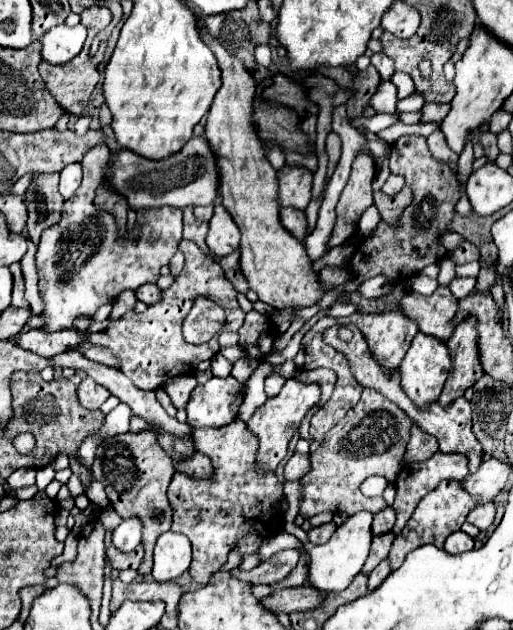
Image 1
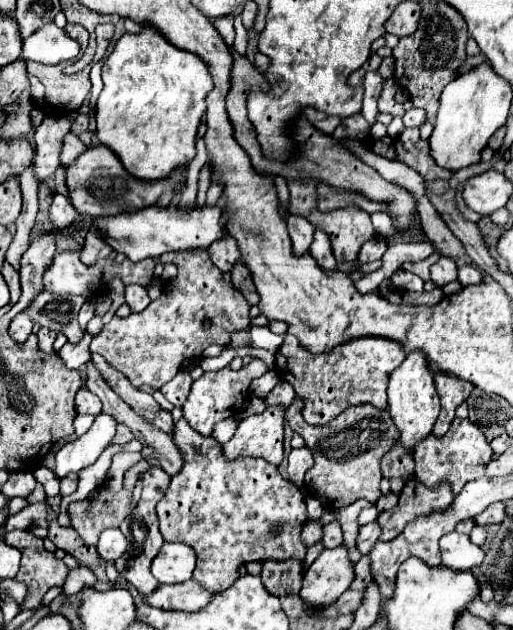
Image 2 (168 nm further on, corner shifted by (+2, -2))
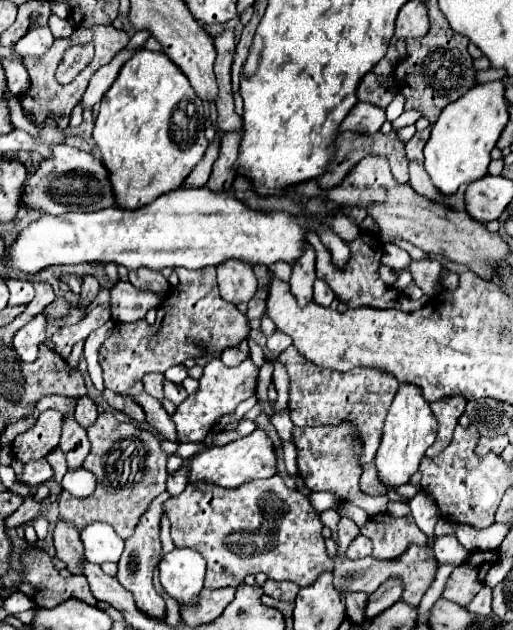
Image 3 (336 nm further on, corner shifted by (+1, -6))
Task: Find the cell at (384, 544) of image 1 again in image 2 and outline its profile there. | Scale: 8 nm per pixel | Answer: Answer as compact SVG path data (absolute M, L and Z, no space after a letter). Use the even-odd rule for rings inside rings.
M361 556L361 560L355 564L355 580L351 582L351 590L365 590L371 584L371 572L369 572L369 558Z

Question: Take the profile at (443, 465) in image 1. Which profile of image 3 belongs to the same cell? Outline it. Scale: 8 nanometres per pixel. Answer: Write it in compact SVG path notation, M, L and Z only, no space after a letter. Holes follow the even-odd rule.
M390 514L376 516L378 522L372 522L372 518L366 522L364 530L360 530L364 536L368 536L374 542L374 556L382 560L398 558L410 544L426 544L428 536L416 526L412 516L404 518L392 518Z

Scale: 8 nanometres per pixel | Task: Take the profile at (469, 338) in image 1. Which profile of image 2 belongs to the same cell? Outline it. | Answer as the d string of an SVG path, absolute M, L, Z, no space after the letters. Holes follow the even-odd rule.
M437 374L435 376L435 388L437 388L437 394L441 398L441 414L433 426L433 434L443 436L449 430L451 420L455 418L457 406L469 398L473 384L461 382L461 380L447 376L447 374Z

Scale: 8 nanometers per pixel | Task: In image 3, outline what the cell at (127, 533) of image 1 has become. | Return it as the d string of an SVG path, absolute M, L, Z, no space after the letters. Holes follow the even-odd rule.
M92 522L80 534L86 550L86 560L94 564L118 562L124 550L124 540L112 530L112 526L102 522Z

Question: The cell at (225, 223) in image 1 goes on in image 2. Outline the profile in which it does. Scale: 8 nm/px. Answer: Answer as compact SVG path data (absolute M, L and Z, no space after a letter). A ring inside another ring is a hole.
M227 234L227 238L211 244L209 256L211 256L213 264L215 264L221 272L227 272L227 274L231 272L231 266L235 266L235 262L241 260L241 252L239 252L239 248L237 248L237 242L235 242L235 238L231 238L229 234Z

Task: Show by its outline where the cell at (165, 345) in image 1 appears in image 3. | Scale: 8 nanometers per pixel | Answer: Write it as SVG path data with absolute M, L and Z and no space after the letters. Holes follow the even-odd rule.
M206 266L202 270L174 268L174 272L180 282L168 293L168 306L162 306L164 316L160 316L160 322L118 322L108 336L108 342L100 346L98 360L104 370L104 384L108 390L126 394L150 372L164 374L170 366L182 364L184 360L216 356L214 352L220 354L224 348L234 348L248 336L248 318L232 302L226 302L220 296L214 266Z

